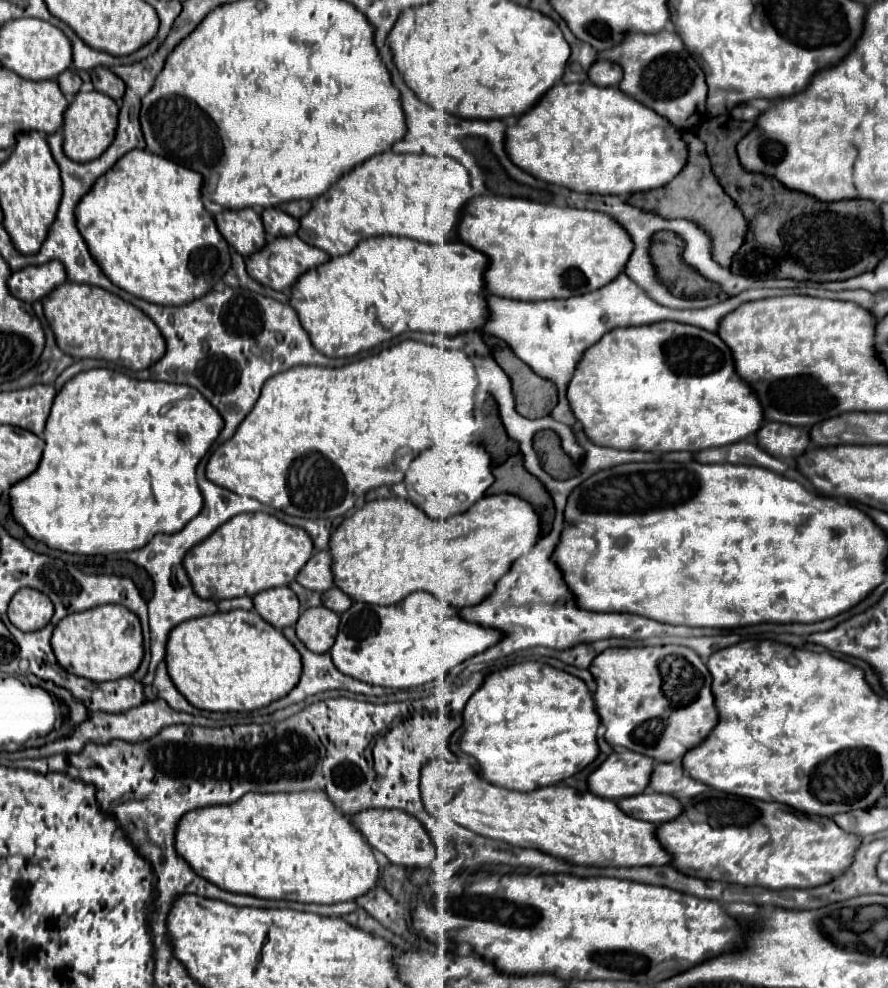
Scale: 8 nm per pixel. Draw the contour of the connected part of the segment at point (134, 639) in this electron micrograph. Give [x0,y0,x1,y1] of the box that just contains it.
[51,604,145,682]

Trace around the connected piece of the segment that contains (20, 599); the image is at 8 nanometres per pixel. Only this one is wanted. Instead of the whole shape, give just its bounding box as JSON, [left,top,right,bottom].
[9,588,53,632]

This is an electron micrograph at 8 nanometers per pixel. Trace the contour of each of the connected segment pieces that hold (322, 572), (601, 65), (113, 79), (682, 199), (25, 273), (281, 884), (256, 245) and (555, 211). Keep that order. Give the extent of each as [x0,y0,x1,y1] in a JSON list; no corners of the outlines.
[[297,550,334,592],[589,60,623,86],[91,68,125,102],[627,132,747,266],[9,262,67,302],[177,792,383,904],[215,210,267,258],[457,194,633,300]]

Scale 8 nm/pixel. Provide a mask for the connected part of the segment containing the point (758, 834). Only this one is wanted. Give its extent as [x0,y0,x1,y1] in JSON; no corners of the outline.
[657,790,861,890]

